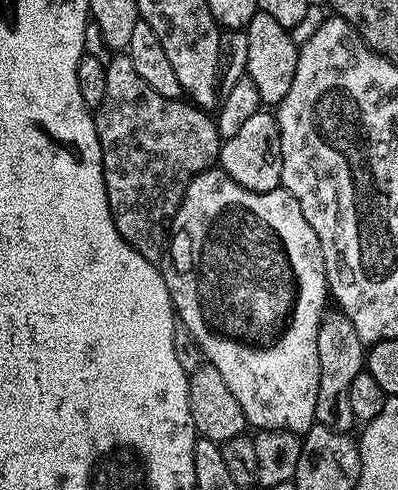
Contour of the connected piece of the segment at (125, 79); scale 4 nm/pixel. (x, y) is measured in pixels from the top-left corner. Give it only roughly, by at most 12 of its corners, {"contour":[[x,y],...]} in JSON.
{"contour":[[107,61],[94,114],[108,204],[140,256],[167,257],[217,121]]}

